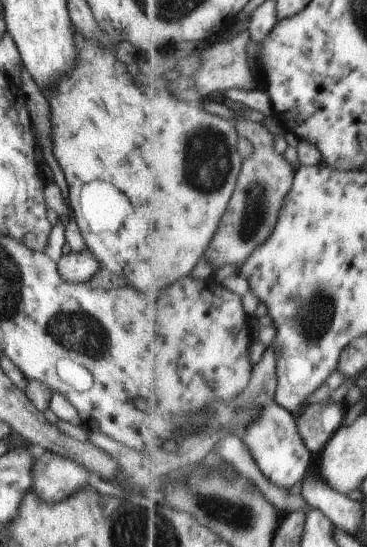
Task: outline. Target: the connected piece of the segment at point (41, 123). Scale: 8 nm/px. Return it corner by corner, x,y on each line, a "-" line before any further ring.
21,63
19,73
20,88
24,94
25,108
28,110
30,122
35,126
39,145
42,149
43,163
49,166
53,173
52,181
59,187
60,194
65,203
69,205
67,197
67,186
64,180
63,173
57,165
55,158
51,153
51,143
49,141
50,125
49,125
49,109
47,101
40,93
36,84
34,84
31,74
25,66

